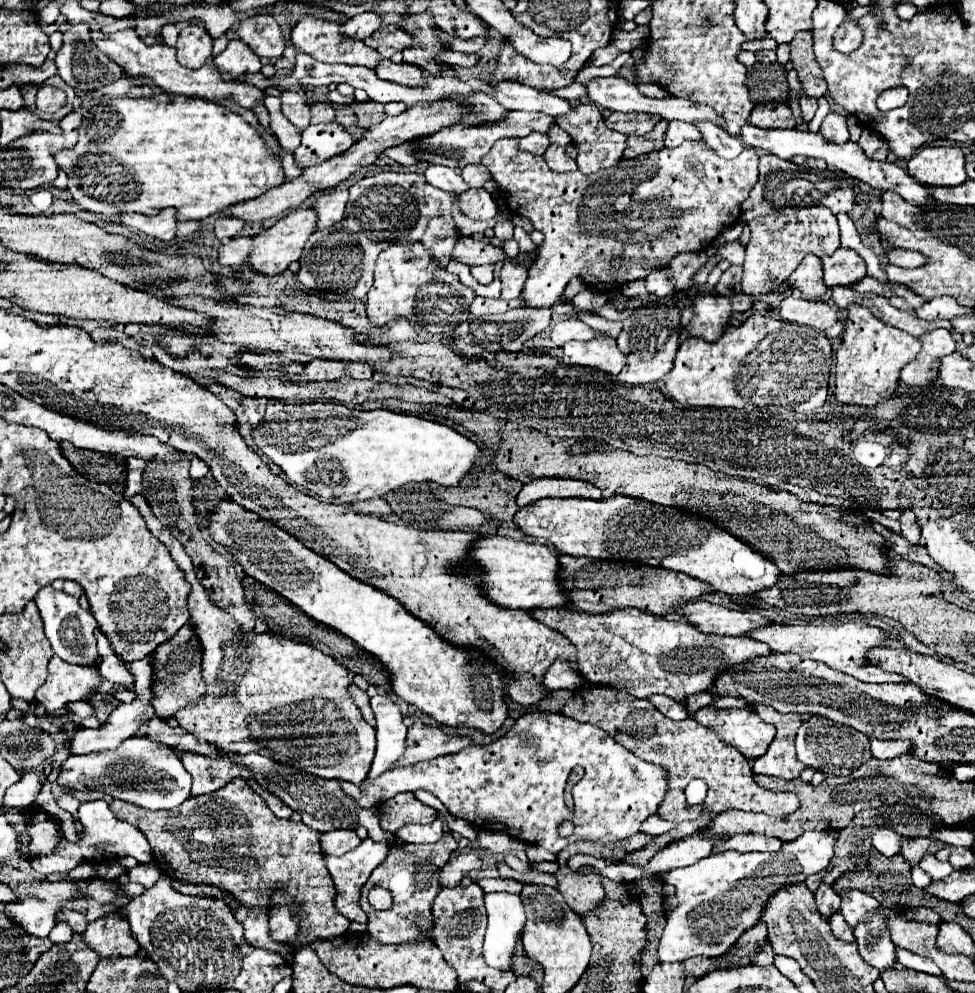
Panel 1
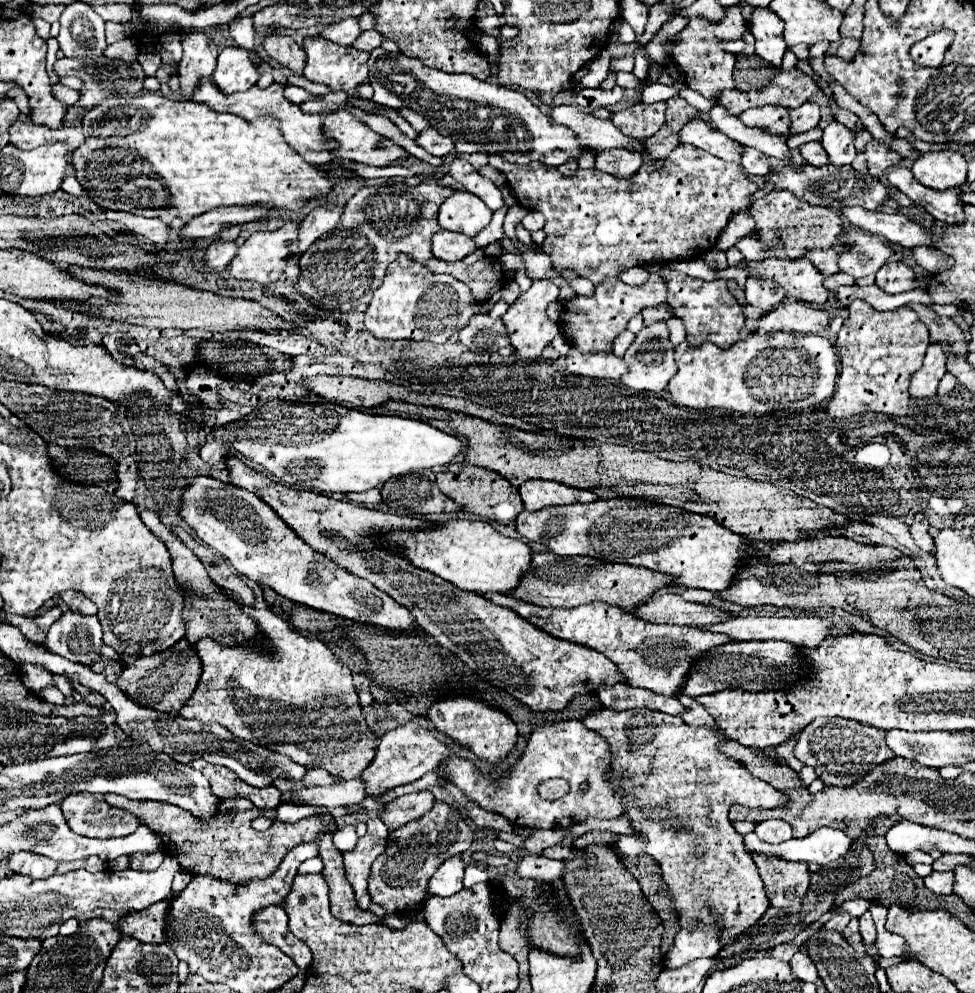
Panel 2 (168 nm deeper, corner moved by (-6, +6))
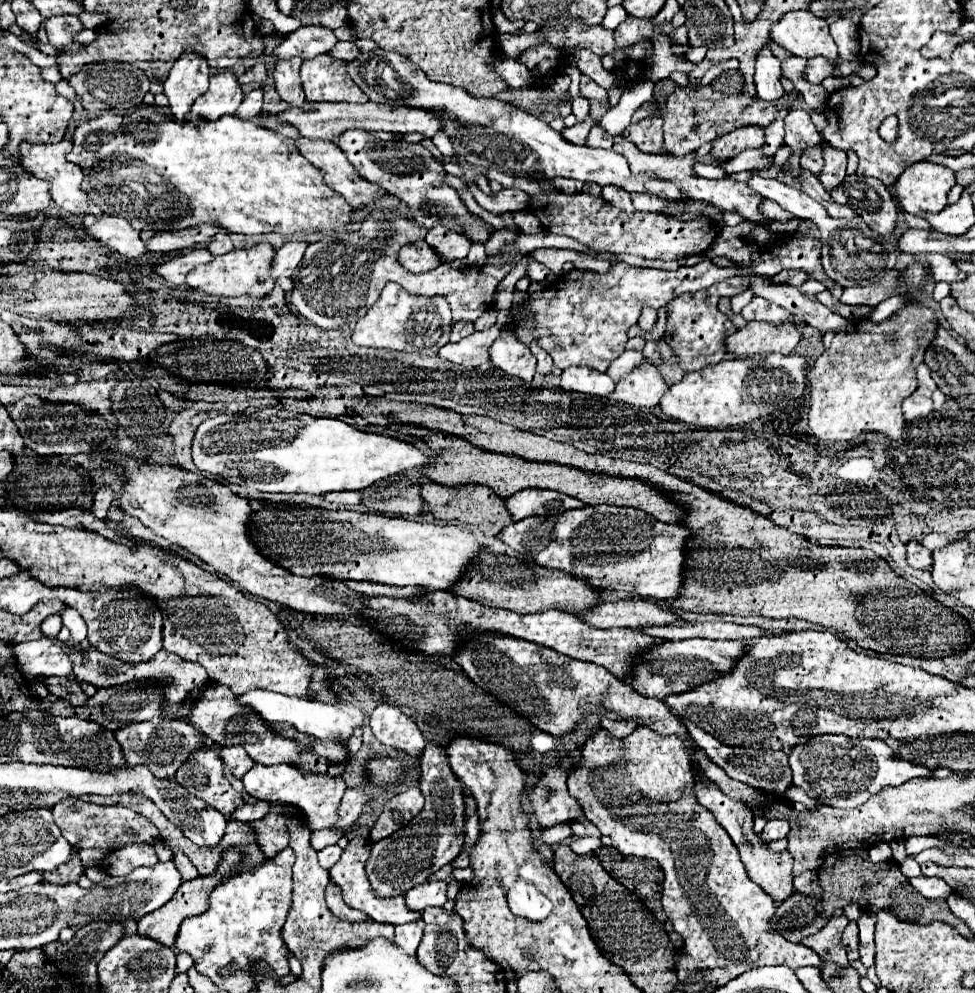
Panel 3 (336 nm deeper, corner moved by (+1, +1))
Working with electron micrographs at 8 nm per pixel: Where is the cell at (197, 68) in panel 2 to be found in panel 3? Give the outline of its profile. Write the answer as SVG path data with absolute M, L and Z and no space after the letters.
M183 53L165 81L165 95L169 99L169 107L175 119L183 119L197 97L201 97L209 89L211 69L207 59L197 53Z

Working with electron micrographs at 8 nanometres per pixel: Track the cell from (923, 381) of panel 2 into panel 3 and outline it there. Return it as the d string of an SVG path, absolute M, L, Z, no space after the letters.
M921 363L917 369L917 381L919 381L919 387L915 389L915 393L903 401L903 415L907 421L927 417L933 411L931 393L935 391L937 385L931 379L931 371L927 369L925 363Z

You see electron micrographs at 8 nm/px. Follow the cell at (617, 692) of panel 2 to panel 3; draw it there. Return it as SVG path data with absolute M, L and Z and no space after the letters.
M601 717L601 727L607 729L609 733L617 735L617 737L623 737L623 735L629 735L637 727L637 721L635 719L617 719L617 721L611 721L607 717Z

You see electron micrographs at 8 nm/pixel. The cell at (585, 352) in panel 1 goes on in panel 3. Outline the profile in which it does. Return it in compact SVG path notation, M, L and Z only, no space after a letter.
M569 367L561 373L561 389L607 397L615 389L615 381L591 367Z

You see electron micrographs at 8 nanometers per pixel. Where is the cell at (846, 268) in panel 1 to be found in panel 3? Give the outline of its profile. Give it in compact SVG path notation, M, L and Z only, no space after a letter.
M783 269L783 273L777 273L773 277L773 283L789 283L789 285L797 285L801 287L807 281L807 273L803 273L803 269Z

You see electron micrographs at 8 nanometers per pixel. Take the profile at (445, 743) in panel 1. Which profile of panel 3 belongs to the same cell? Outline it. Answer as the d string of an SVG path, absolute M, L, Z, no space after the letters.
M349 787L341 799L339 821L335 823L335 827L337 829L349 829L357 821L357 817L361 815L361 809L365 807L365 803L369 799L371 797L361 787Z

